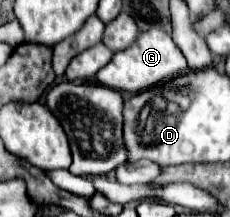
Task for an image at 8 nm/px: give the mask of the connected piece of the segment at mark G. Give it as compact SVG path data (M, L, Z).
M150 28L146 32L140 32L136 42L130 48L116 52L114 58L102 70L98 70L96 78L102 86L108 86L120 92L142 92L152 88L158 82L172 80L186 72L188 72L186 58L182 58L182 52L178 50L178 46L174 46L170 34L166 34L160 28Z

